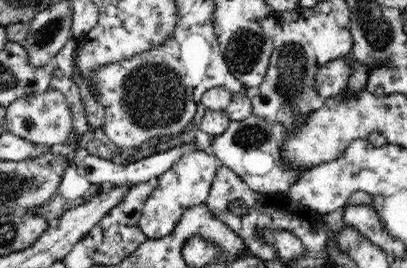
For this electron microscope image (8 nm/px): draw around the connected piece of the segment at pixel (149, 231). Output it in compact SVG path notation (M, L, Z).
M196 150L182 155L166 173L157 177L157 189L148 197L138 221L144 235L148 239L166 237L172 233L188 208L206 204L216 171L216 156L210 151Z

